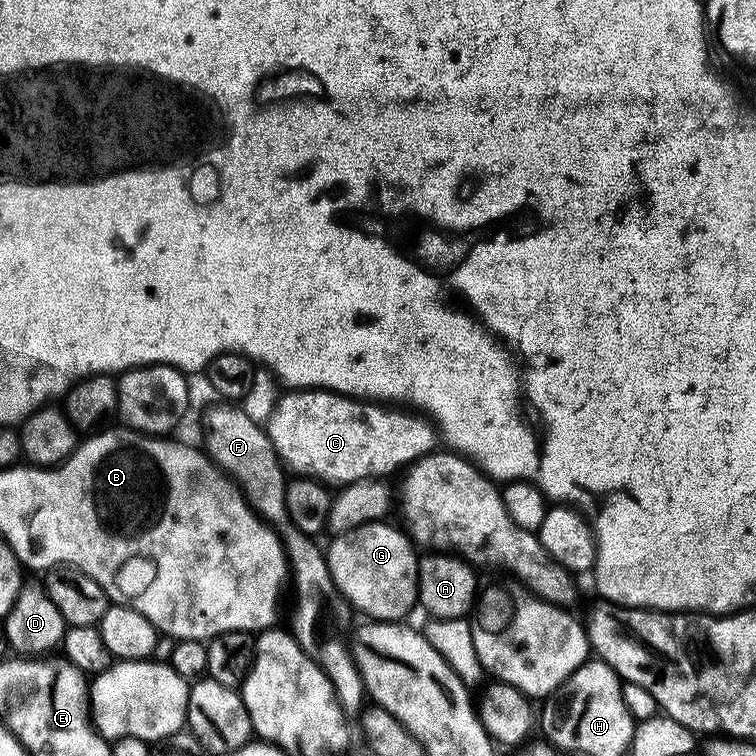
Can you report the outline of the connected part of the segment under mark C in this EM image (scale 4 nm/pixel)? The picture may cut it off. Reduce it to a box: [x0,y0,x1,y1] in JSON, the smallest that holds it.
[266,390,438,486]

